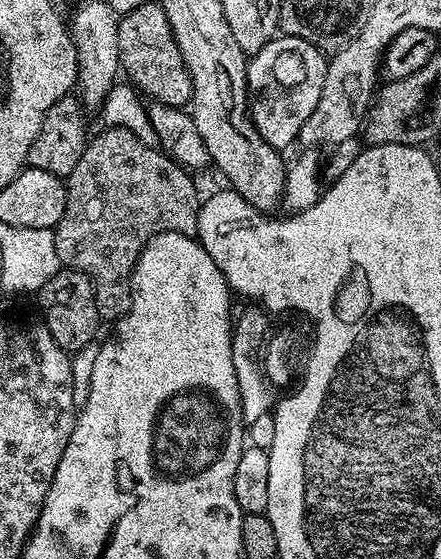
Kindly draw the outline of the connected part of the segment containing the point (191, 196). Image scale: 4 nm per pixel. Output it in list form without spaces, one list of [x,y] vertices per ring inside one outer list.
[[[110,126],[85,143],[79,164],[69,173],[65,182],[63,216],[53,230],[55,252],[62,267],[86,274],[95,292],[98,319],[116,320],[129,311],[131,275],[141,249],[149,240],[162,232],[179,232],[190,236],[197,233],[199,197],[190,171],[177,165],[160,149],[152,150],[150,143],[133,134],[126,127]]]

